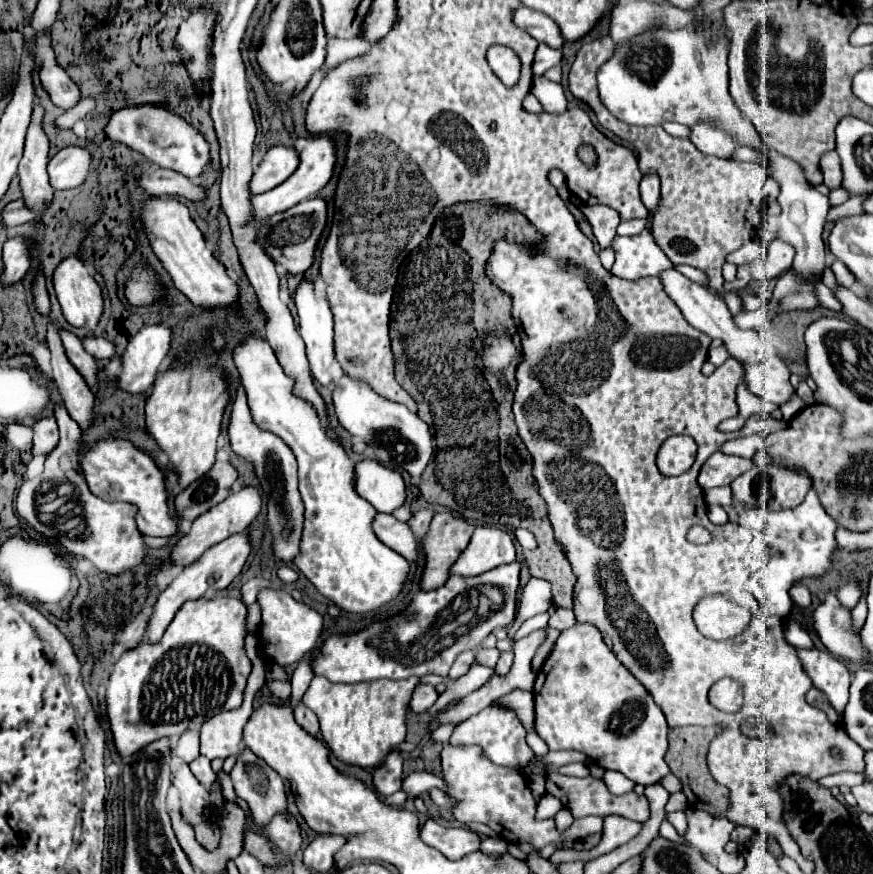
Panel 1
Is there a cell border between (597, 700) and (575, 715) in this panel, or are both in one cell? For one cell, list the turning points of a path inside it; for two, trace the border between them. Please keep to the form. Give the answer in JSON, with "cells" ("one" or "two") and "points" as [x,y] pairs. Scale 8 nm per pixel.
{"cells":"one","points":[[585,704]]}

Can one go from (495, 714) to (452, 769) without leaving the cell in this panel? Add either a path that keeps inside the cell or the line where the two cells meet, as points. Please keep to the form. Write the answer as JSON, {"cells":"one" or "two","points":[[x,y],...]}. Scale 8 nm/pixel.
{"cells":"two","points":[[448,743],[452,745],[478,745],[478,747],[482,748],[482,753],[486,756],[486,759],[491,759],[495,764],[522,769]]}

